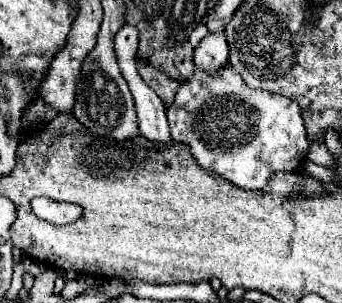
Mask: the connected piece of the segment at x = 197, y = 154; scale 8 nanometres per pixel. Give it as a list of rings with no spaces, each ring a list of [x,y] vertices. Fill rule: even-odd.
[[[225,63],[221,73],[205,73],[195,67],[193,77],[181,85],[181,93],[177,93],[173,105],[167,107],[167,119],[173,141],[187,145],[201,167],[217,173],[241,189],[259,191],[269,183],[273,173],[297,173],[305,163],[309,149],[307,131],[297,101],[269,91],[249,89],[249,85],[241,81],[241,75],[237,75],[229,63]]]

